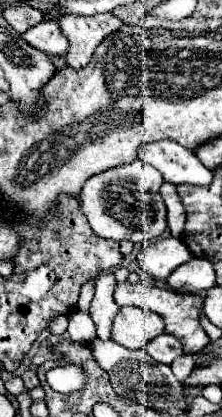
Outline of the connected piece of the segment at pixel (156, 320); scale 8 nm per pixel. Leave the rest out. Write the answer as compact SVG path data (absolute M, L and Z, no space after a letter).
M121 307L113 319L111 339L127 349L143 351L153 337L163 333L163 319L139 307Z

